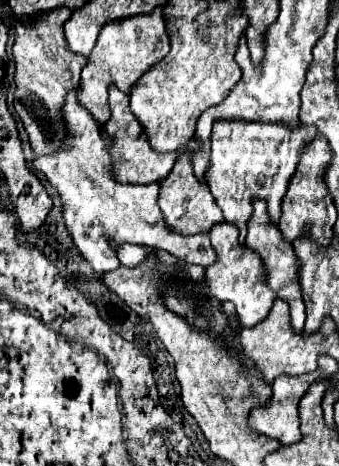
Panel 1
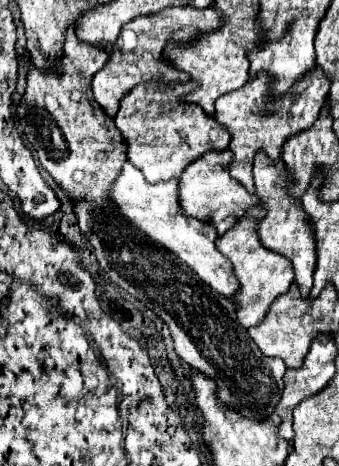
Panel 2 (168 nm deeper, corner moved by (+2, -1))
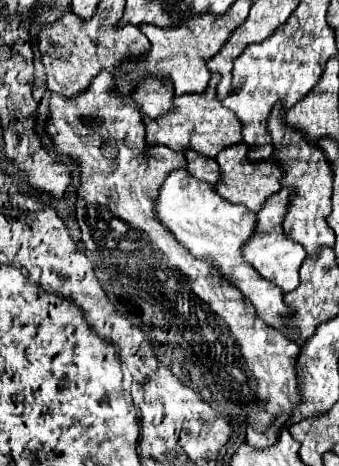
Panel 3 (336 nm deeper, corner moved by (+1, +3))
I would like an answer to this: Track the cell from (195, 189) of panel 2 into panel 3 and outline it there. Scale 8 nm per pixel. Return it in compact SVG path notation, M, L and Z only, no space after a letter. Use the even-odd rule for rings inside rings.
M245 144L229 146L219 152L217 162L221 168L221 182L217 184L217 192L225 198L231 200L233 204L245 204L249 210L259 212L261 206L269 196L273 196L277 190L281 190L281 168L277 168L277 160L261 160L257 164L249 164L247 156L249 148Z

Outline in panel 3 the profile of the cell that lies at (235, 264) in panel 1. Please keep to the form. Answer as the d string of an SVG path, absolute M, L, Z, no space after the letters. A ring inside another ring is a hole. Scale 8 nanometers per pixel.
M281 188L275 196L271 196L265 206L259 210L257 230L251 236L251 240L243 248L243 258L269 282L277 284L283 292L291 292L299 286L299 268L307 256L305 248L297 244L295 240L285 238L285 232L281 232L281 222L285 218L285 208L289 208L289 188Z

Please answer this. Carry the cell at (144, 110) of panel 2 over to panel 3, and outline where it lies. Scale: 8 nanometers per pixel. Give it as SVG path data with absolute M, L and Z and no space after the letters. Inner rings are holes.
M183 94L183 96L177 96L173 102L175 102L177 110L167 112L165 116L161 116L157 120L143 116L149 146L163 144L171 150L183 152L191 144L191 146L195 146L197 152L215 158L223 148L243 142L241 140L241 122L237 120L235 112L225 108L217 98L211 100L205 94Z

